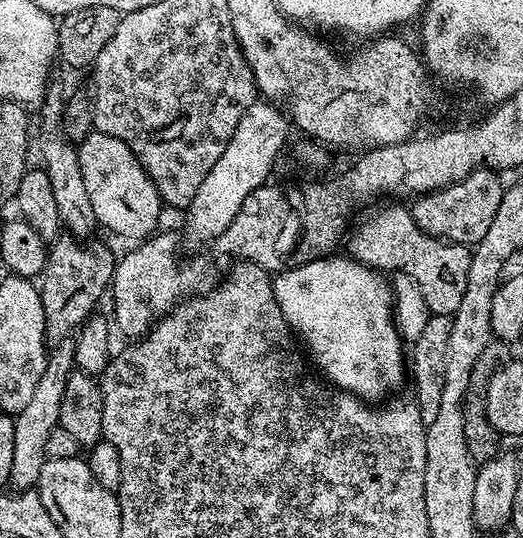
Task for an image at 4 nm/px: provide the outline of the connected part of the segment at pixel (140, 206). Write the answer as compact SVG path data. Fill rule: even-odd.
M93 130L77 149L95 221L126 240L134 240L130 242L141 242L155 235L160 228L158 219L162 216L164 201L129 146L120 142L120 138Z

